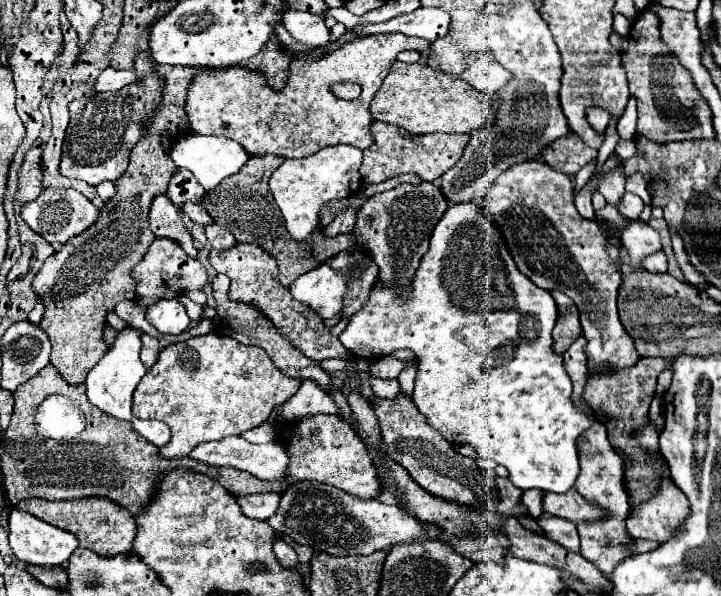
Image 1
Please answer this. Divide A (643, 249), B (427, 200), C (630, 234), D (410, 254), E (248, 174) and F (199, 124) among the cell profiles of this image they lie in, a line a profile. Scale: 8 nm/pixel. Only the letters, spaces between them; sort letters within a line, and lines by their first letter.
A C
B D
E
F

